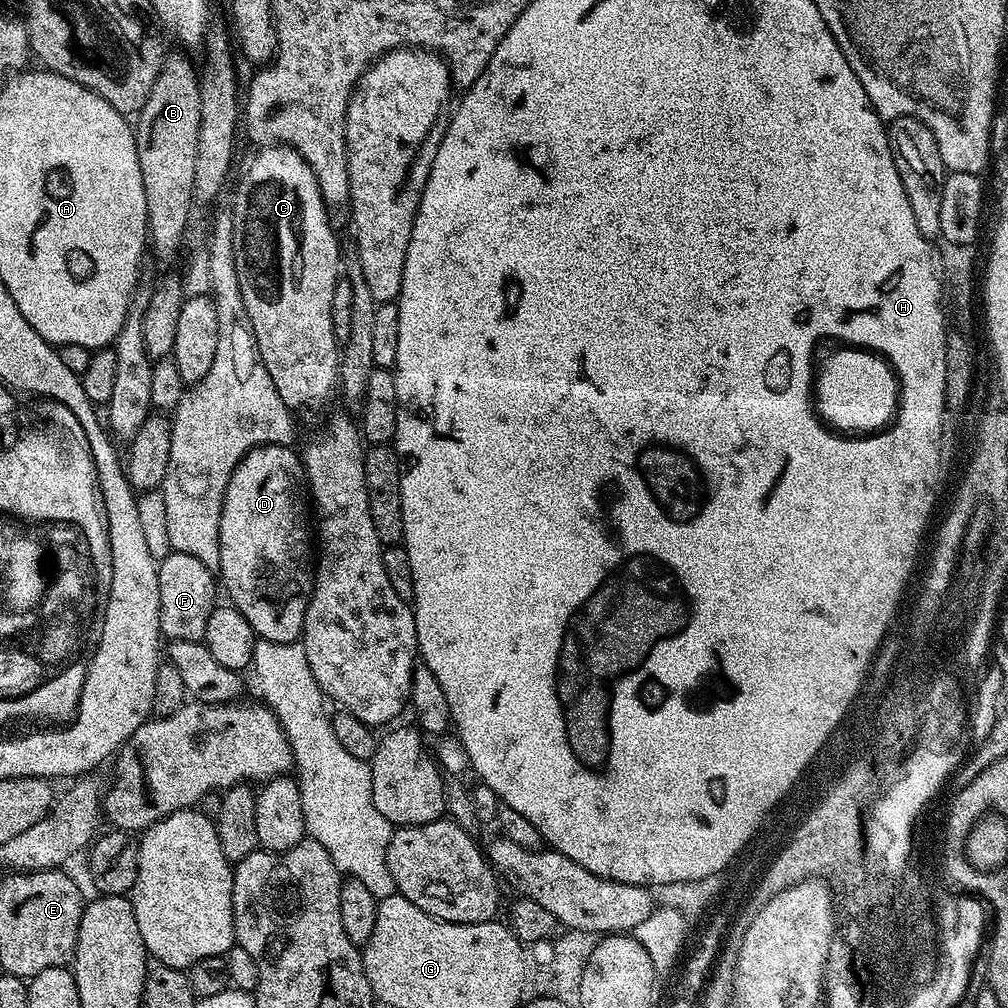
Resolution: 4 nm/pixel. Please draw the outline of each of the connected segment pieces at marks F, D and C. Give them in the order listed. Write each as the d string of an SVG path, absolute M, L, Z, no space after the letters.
M171 551L164 560L159 561L156 573L160 599L161 637L169 641L203 641L206 622L210 622L210 614L218 604L216 600L218 580L213 569L202 566L202 562L198 562L198 558L190 558L190 554Z
M267 444L261 448L250 450L238 462L234 474L230 474L230 482L226 486L226 494L222 502L222 514L218 526L218 542L220 543L220 566L218 569L218 580L228 591L231 607L237 608L250 622L250 626L256 631L257 637L279 644L295 644L304 635L304 619L308 603L312 597L312 582L314 579L314 536L310 531L310 496L306 491L306 477L304 465L295 447L286 444Z
M283 144L264 146L248 164L244 177L236 184L236 194L230 205L232 214L232 245L234 246L234 270L238 270L238 286L242 290L242 302L246 302L246 314L250 314L250 326L254 330L254 338L258 338L258 354L262 354L262 362L266 362L266 371L274 382L274 390L293 410L299 408L320 408L328 400L331 392L335 393L340 379L341 349L334 334L334 321L330 318L330 310L334 306L334 286L342 279L342 260L340 264L340 244L332 233L332 224L328 221L330 209L324 203L318 182L305 162L294 149Z

